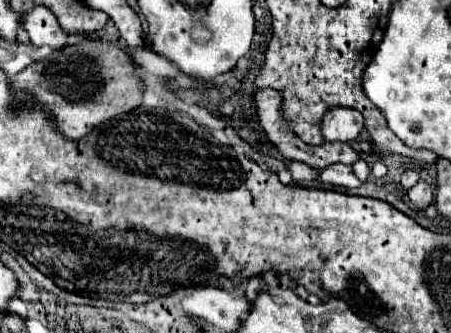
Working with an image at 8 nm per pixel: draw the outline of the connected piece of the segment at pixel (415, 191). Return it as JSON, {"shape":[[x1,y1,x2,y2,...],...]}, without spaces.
{"shape":[[418,180,410,190,408,190,408,198,410,202,418,208,418,210,424,210,428,204,432,204,434,200,434,188,424,182,424,180]]}

